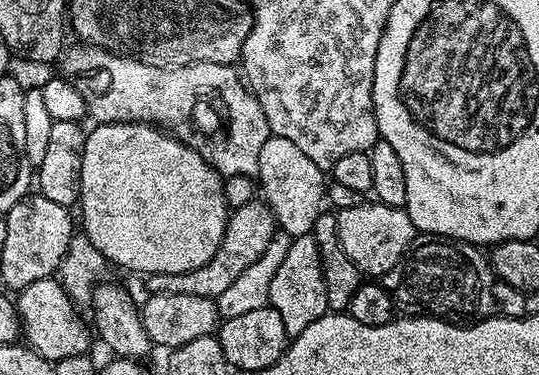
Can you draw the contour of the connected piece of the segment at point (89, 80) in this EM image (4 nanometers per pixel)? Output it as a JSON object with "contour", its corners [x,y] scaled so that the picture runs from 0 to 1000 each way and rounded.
{"contour":[[[141,117],[141,125],[137,125],[134,136],[130,133],[132,131],[117,147],[115,168],[119,165],[119,187],[115,187],[115,197],[128,219],[135,219],[160,237],[156,264],[165,283],[161,301],[165,317],[178,312],[176,323],[180,328],[278,325],[295,336],[301,347],[310,347],[323,368],[328,368],[334,357],[345,357],[345,363],[356,363],[356,357],[378,357],[386,341],[401,341],[401,347],[416,363],[416,373],[401,384],[397,411],[393,411],[393,424],[390,424],[397,427],[397,437],[404,437],[404,451],[401,451],[401,456],[416,475],[442,469],[443,464],[466,464],[475,469],[479,459],[479,405],[484,403],[486,384],[494,379],[501,360],[497,323],[494,320],[494,299],[486,299],[486,277],[479,277],[479,267],[468,253],[466,240],[462,240],[458,227],[449,216],[447,200],[440,195],[430,176],[414,176],[412,171],[375,171],[369,165],[367,171],[356,171],[356,187],[347,187],[343,176],[325,176],[323,181],[310,187],[308,181],[293,181],[291,176],[280,176],[269,165],[260,165],[250,149],[224,149],[221,141],[208,141],[202,133],[180,131],[169,117]]]}

